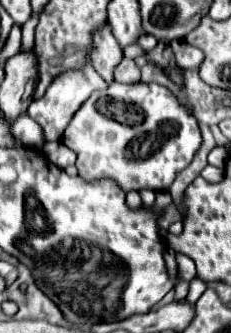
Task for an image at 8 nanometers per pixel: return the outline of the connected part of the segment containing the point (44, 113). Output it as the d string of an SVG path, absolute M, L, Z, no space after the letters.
M87 61L81 71L69 71L69 73L59 75L59 77L51 83L51 87L47 89L47 93L45 93L39 101L33 101L33 103L29 105L29 117L43 127L43 133L45 133L47 141L59 141L59 139L63 137L63 131L67 129L69 121L73 119L75 111L83 105L83 101L87 101L93 91L105 89L105 87L107 87L107 83L105 83L103 79L99 79L99 73L97 73L97 71L93 69L93 65Z

